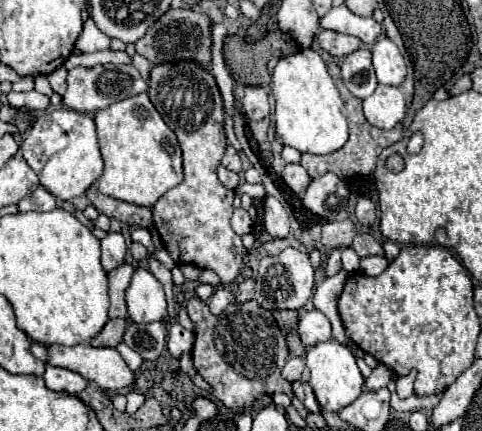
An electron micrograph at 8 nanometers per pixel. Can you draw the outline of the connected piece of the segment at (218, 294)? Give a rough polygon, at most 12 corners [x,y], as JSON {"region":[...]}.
{"region":[[219,287],[209,299],[213,315],[219,315],[235,301],[233,293]]}

